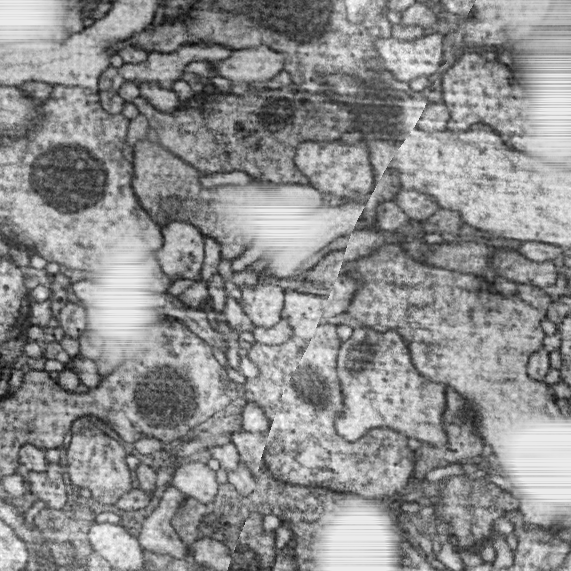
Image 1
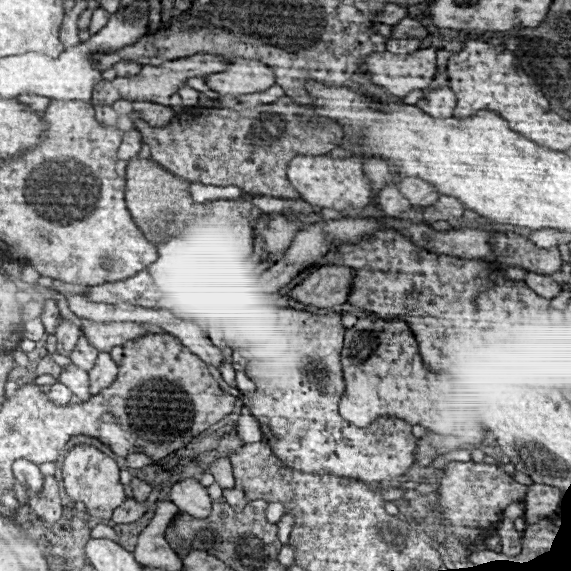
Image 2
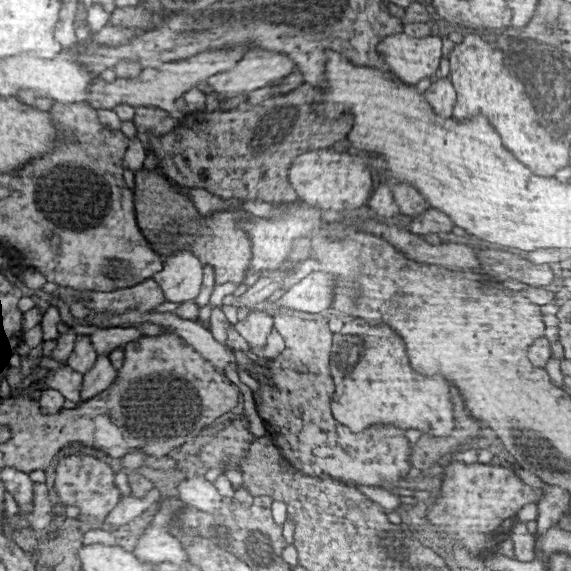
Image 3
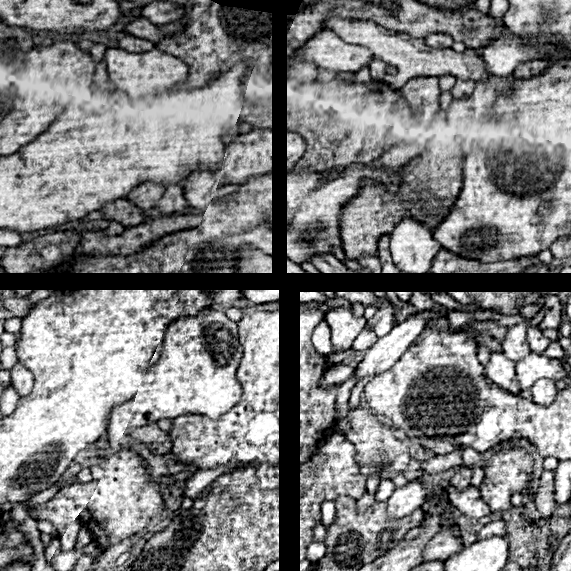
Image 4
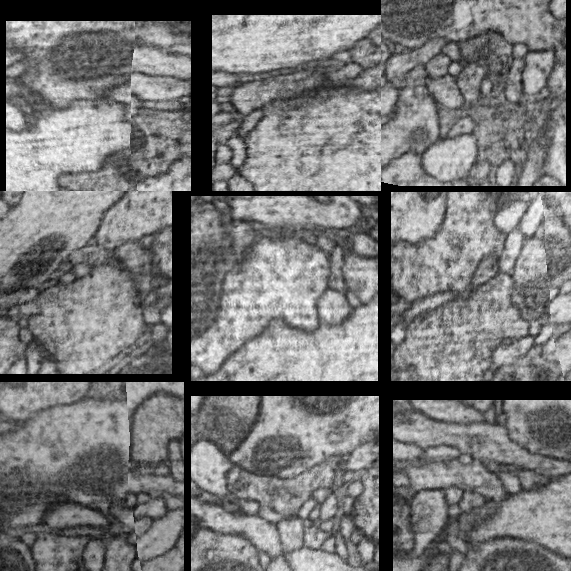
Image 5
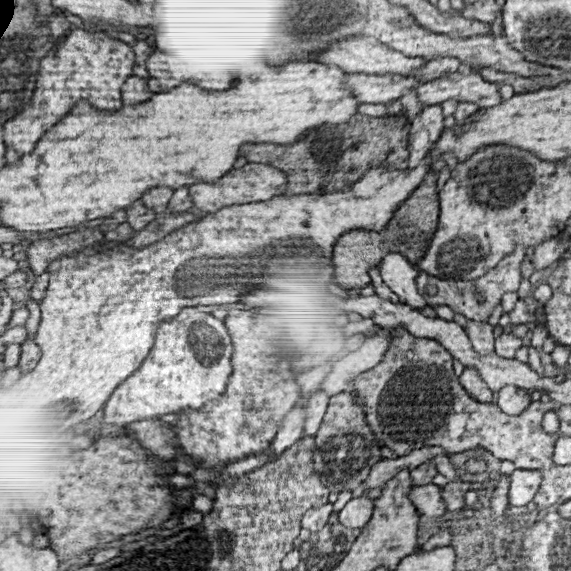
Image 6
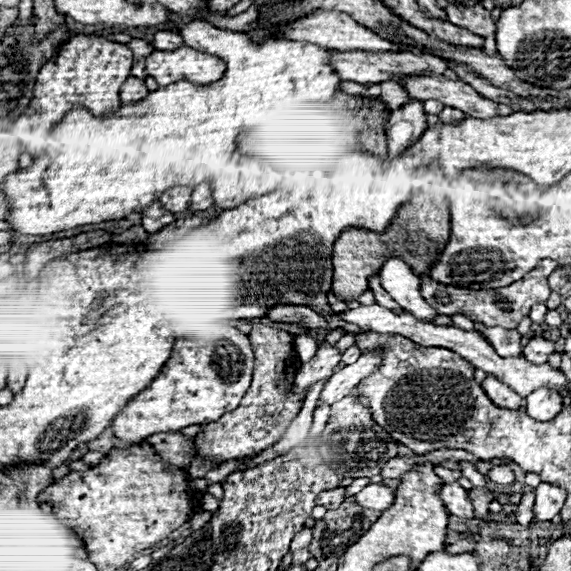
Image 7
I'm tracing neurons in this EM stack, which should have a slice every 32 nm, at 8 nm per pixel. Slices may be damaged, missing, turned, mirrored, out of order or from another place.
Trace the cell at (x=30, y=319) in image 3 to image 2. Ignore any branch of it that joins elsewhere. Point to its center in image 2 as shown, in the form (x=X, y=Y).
(x=32, y=310)

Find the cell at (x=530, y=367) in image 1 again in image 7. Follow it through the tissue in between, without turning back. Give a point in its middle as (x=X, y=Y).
(x=17, y=375)

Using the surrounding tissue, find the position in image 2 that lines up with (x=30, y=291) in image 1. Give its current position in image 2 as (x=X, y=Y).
(x=24, y=305)

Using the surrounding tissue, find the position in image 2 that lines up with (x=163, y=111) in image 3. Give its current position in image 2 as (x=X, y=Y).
(x=159, y=106)

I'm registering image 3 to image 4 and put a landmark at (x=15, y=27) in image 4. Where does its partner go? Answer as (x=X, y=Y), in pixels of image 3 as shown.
(x=514, y=27)

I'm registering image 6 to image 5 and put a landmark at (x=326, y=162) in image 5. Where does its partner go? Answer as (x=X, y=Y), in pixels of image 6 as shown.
(x=102, y=322)

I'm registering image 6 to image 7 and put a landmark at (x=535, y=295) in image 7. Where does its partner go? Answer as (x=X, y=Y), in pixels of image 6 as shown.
(x=507, y=284)

